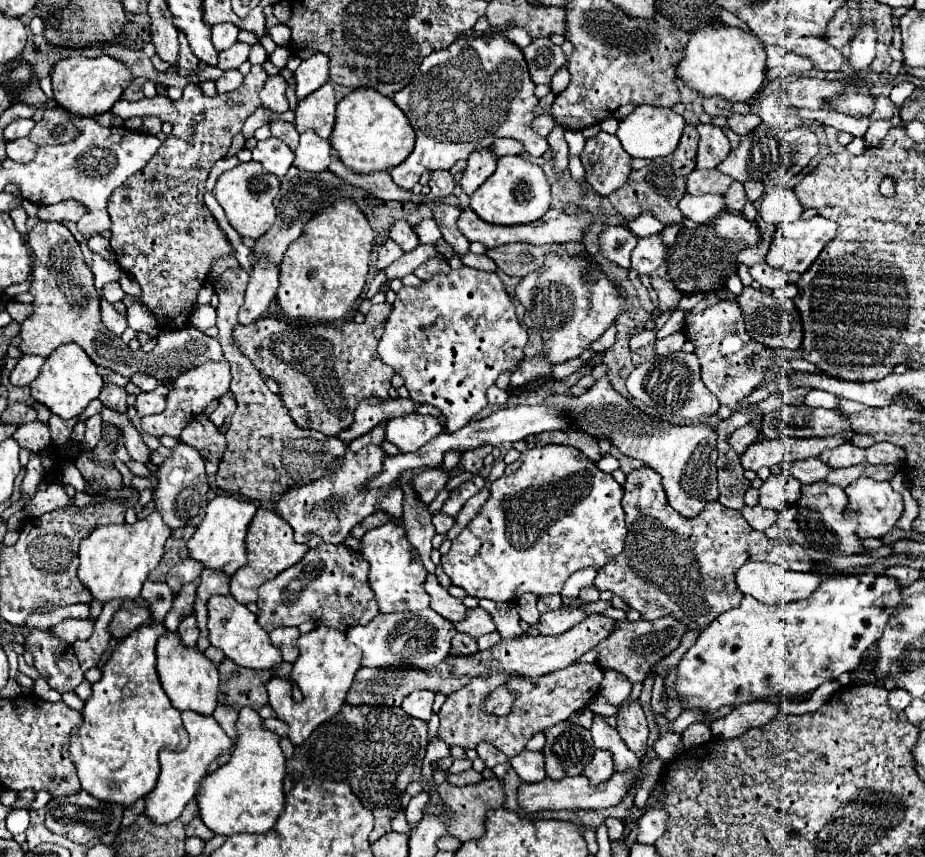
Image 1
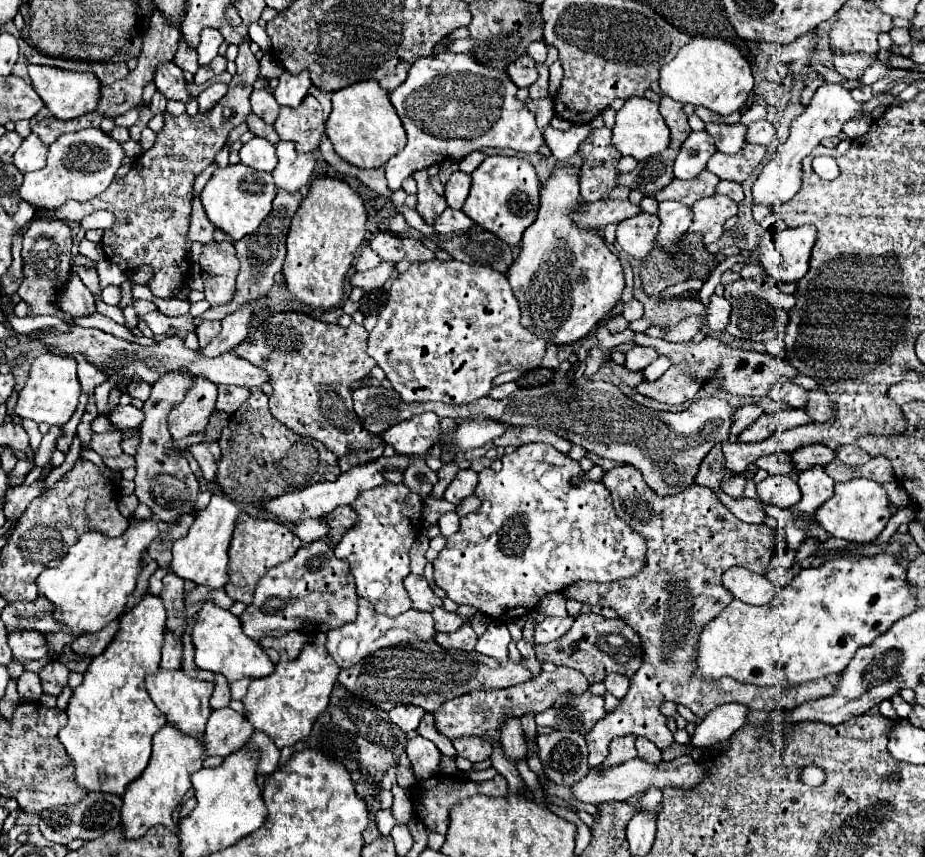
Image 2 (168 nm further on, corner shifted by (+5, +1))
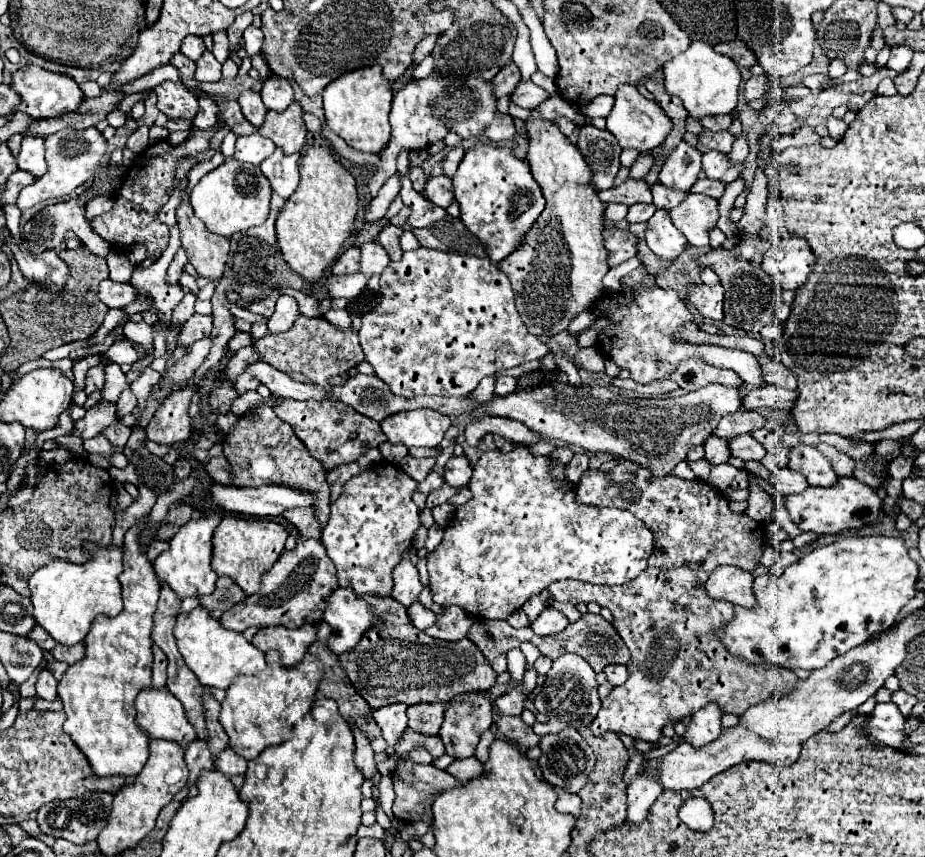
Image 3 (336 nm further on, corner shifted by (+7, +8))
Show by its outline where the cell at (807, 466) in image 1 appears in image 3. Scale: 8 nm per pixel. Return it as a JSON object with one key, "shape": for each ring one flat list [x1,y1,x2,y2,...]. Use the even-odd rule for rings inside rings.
{"shape":[[742,434,742,436,736,436,730,440,730,452,732,456,736,458,742,458,744,462,746,460,764,460,766,456,766,448,754,440,750,434]]}

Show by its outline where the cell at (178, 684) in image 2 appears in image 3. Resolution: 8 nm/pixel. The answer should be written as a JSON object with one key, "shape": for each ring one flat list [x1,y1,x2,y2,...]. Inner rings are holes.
{"shape":[[144,688,136,698,138,724,148,732,150,738,166,738,178,742,186,748,188,742,196,738,194,726,190,724,182,702,170,690,164,688]]}

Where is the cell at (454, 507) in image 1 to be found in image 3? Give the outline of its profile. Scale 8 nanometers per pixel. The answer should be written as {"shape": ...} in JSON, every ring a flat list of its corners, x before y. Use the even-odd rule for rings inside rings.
{"shape":[[452,456,444,470,444,480,452,488,466,488,472,478,472,466,466,456]]}

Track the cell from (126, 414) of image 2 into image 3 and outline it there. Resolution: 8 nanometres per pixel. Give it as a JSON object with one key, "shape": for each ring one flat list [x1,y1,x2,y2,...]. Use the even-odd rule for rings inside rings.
{"shape":[[102,400,96,406,88,408,88,412,82,420,74,422,74,434,86,440,86,438,92,438,92,436,100,434,102,430,106,430,114,422,118,422,116,406,112,402]]}

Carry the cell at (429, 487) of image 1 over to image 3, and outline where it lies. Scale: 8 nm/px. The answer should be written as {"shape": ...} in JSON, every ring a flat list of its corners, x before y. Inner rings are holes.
{"shape":[[410,410,388,416,380,422,388,442,412,446,438,446,450,426,450,418,436,410]]}

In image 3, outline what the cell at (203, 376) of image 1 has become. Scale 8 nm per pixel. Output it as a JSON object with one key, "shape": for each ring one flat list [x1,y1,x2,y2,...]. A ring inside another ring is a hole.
{"shape":[[186,386,172,396,156,410,154,418,146,426,146,438,158,444,176,444,184,442,192,434,192,420,188,408,192,404,192,396,198,392,198,386]]}

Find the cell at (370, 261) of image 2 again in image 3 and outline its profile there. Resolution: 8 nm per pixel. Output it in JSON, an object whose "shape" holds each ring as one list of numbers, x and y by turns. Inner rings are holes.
{"shape":[[350,246,332,266,332,274,352,274,358,272,358,264,360,264,360,248,358,246]]}

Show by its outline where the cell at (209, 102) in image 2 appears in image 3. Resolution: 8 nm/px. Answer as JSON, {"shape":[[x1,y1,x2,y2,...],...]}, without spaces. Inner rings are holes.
{"shape":[[210,94,200,96,200,110,194,118,196,128,212,128,218,120,218,104,214,104,214,98]]}

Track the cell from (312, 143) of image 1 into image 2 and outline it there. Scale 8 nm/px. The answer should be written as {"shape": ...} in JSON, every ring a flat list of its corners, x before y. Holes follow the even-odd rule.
{"shape":[[278,143,276,155,278,155,278,165,272,171,276,187,288,193,298,193,302,187,310,183,312,171,316,167,314,153,296,155,292,143]]}

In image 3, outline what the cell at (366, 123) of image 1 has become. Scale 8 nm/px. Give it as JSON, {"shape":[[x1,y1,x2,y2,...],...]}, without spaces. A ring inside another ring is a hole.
{"shape":[[368,66,354,70,350,74,340,76,338,80,330,82,324,90,324,114,326,126,338,134,350,148,358,152,378,154,390,142,390,104,392,104,392,88,388,80,382,76,380,66]]}

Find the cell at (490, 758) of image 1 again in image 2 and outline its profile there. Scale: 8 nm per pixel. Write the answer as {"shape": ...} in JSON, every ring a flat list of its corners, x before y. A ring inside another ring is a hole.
{"shape":[[464,735,458,739,452,739,452,745,454,745,458,757,464,757,472,763,480,763,480,761,488,759,492,753,492,745,488,745,488,741,480,739,480,737]]}

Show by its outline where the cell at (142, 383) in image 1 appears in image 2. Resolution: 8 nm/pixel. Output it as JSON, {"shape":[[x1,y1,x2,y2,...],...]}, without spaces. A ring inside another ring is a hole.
{"shape":[[140,381,140,383,130,383,126,387,126,393,132,397,132,399,140,399,140,401,146,401,148,395,150,395,150,385]]}

